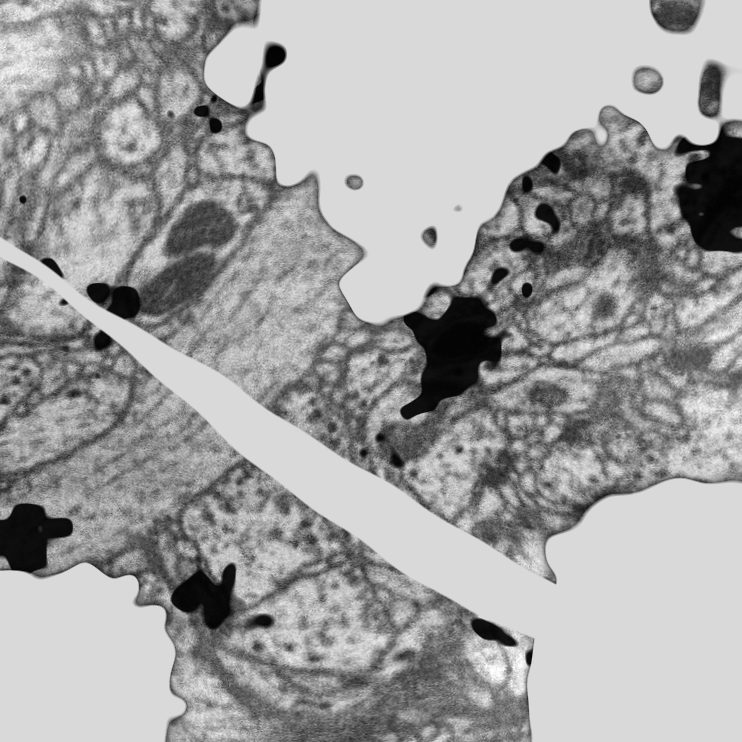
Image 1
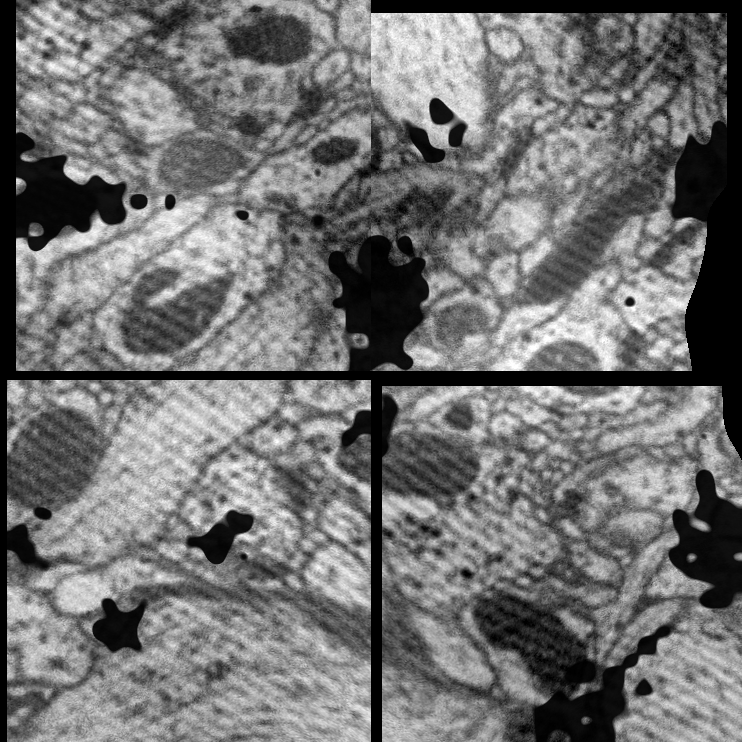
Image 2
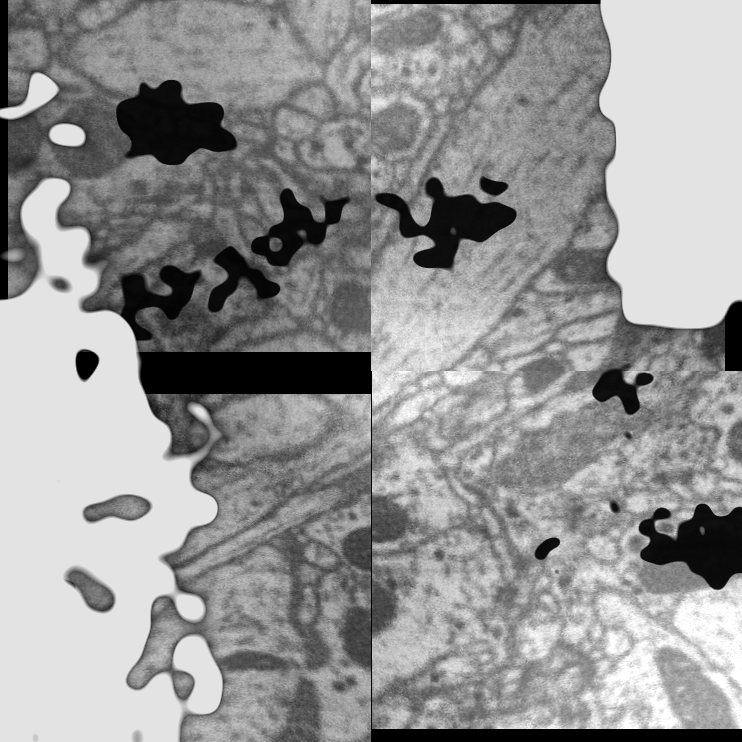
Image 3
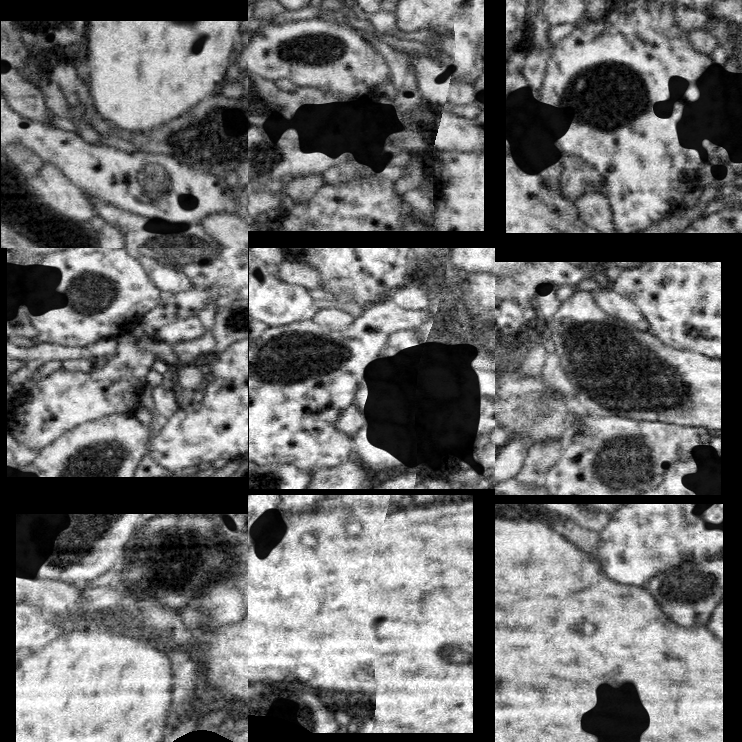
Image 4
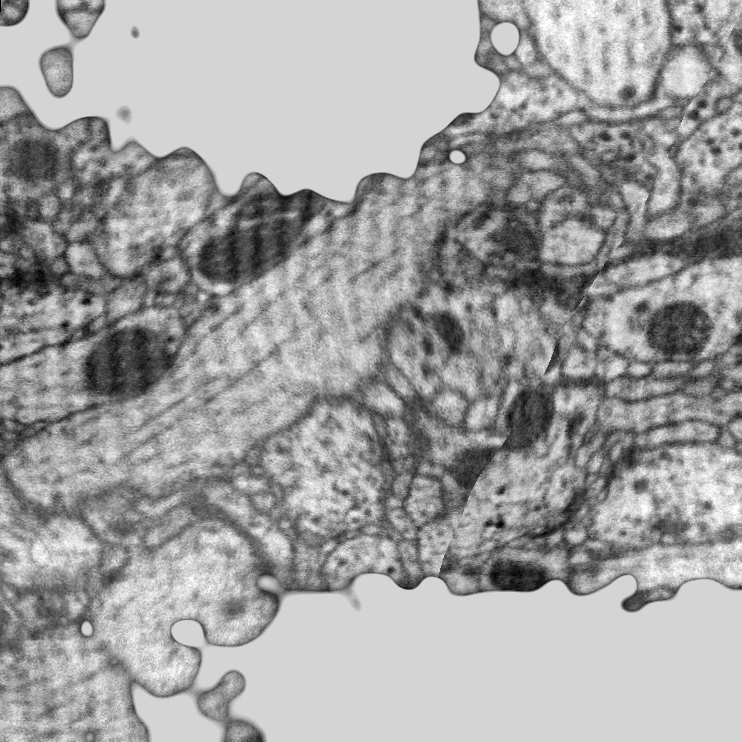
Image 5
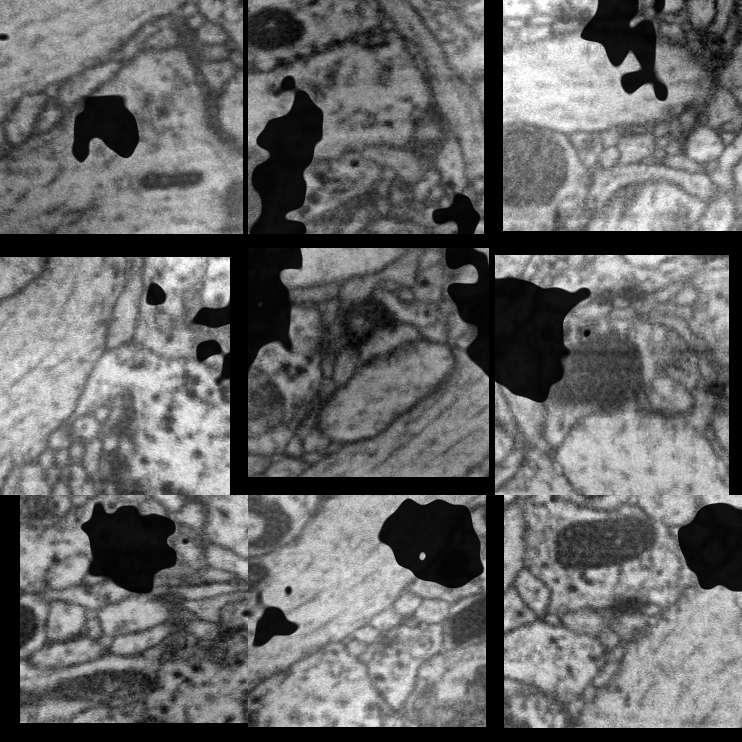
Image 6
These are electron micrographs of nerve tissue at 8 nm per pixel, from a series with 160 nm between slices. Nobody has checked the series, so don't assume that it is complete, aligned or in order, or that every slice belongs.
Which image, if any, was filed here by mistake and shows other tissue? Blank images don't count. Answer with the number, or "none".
none

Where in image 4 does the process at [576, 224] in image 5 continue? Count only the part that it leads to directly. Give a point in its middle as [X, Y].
[235, 235]

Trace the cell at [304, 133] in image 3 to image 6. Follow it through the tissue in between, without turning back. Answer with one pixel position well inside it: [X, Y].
[704, 145]

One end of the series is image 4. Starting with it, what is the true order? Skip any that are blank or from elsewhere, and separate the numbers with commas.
4, 2, 5, 1, 6, 3

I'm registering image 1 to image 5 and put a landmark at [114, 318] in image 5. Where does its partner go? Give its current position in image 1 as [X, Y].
[58, 379]

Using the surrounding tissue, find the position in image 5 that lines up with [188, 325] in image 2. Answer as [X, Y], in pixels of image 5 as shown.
[257, 259]

